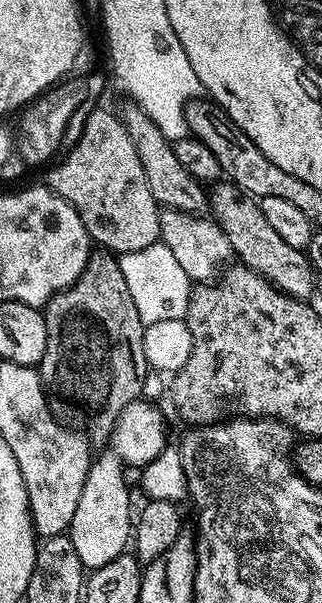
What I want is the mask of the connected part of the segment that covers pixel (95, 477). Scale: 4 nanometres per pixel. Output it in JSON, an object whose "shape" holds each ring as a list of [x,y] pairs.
{"shape":[[[137,399],[130,402],[125,407],[124,413],[117,419],[108,443],[101,450],[103,452],[99,456],[97,454],[90,464],[84,490],[80,495],[79,504],[76,505],[75,516],[72,517],[68,532],[73,548],[76,550],[76,555],[80,558],[85,570],[91,571],[102,568],[110,561],[114,561],[116,557],[125,554],[131,542],[134,528],[134,508],[132,509],[130,505],[130,493],[124,479],[124,467],[130,465],[135,469],[141,469],[154,461],[168,445],[164,417],[161,411],[151,403],[153,402],[148,399]]]}

